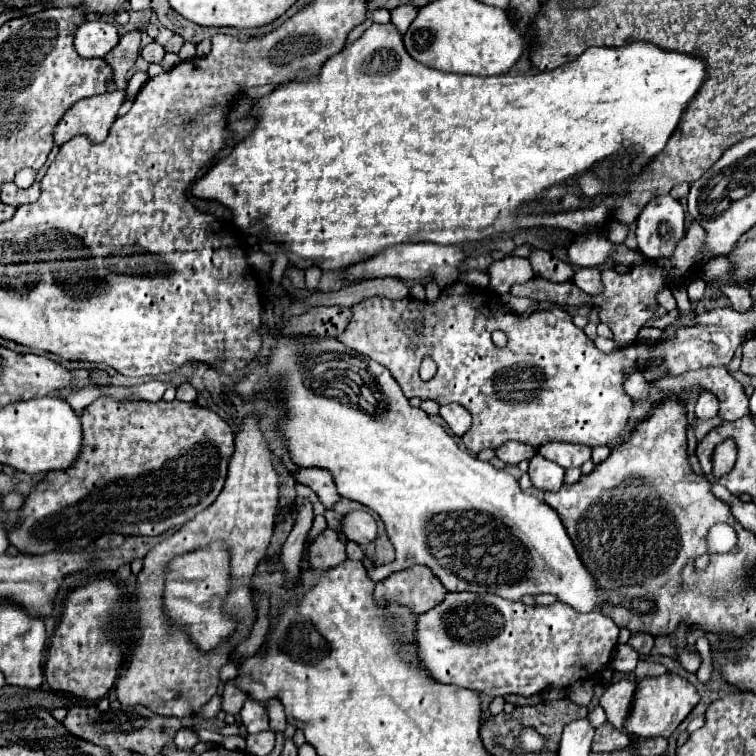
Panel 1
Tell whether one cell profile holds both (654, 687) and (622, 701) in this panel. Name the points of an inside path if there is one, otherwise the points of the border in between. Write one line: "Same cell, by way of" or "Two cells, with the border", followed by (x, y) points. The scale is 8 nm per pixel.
Two cells, with the border (625, 731), (625, 719), (628, 719), (629, 711), (631, 711), (635, 691), (637, 688), (637, 681)

